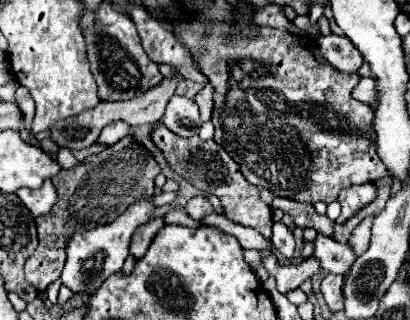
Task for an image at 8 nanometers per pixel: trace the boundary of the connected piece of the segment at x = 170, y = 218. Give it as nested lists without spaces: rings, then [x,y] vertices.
[[[184,209],[168,212],[164,215],[164,221],[166,224],[178,224],[193,230],[197,230],[201,226],[201,223],[190,218]]]

